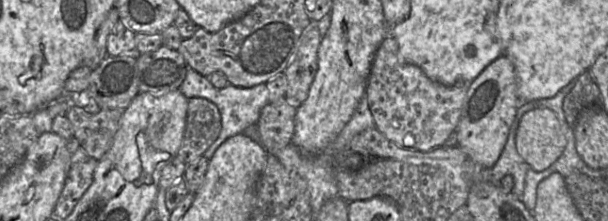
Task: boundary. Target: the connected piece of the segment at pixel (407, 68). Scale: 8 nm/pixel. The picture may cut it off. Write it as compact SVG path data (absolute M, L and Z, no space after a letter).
M387 34L374 54L365 97L374 127L388 140L402 149L428 152L442 147L452 134L456 134L470 84L446 86L433 81L421 68L402 59L397 40Z

